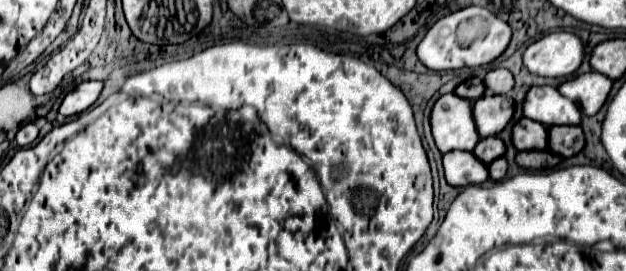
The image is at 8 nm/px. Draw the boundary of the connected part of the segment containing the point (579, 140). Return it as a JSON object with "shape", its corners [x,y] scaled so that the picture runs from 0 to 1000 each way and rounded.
{"shape":[[[896,461],[877,476],[877,550],[896,579],[915,579],[935,542],[935,498],[928,469]]]}

